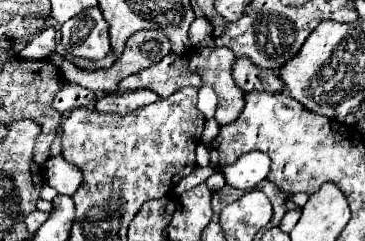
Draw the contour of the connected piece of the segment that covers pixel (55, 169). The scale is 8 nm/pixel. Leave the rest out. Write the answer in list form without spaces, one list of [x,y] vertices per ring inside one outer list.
[[[54,156],[44,164],[46,172],[46,184],[58,190],[58,194],[72,196],[76,188],[80,186],[80,170],[74,168],[70,162],[66,162],[62,156]]]

